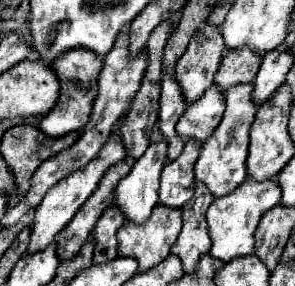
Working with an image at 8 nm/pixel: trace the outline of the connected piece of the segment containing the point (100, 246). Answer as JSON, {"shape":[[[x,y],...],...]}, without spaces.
{"shape":[[[109,206],[95,226],[95,254],[93,264],[105,264],[117,258],[117,230],[123,226],[125,216],[119,208]]]}

